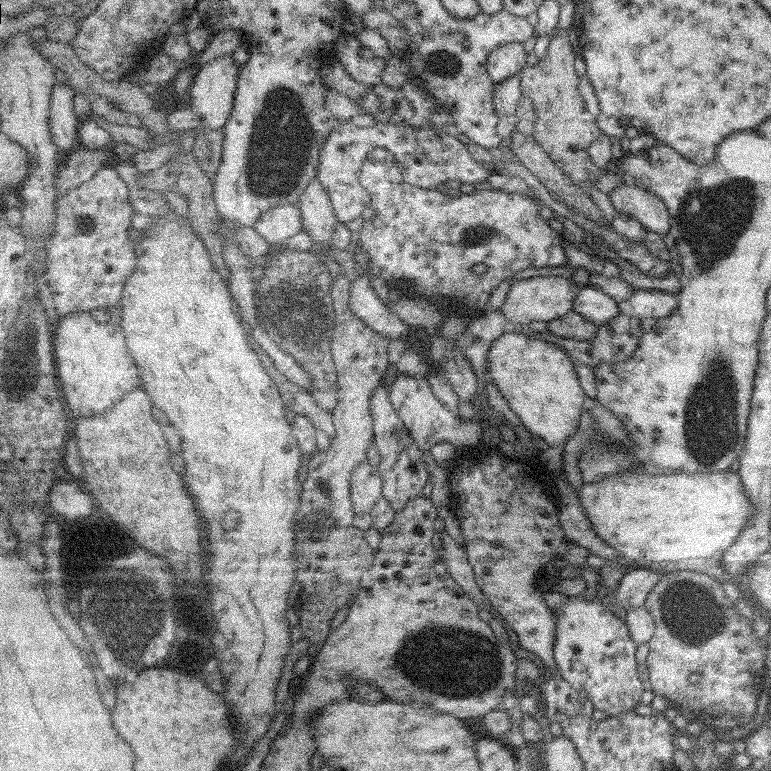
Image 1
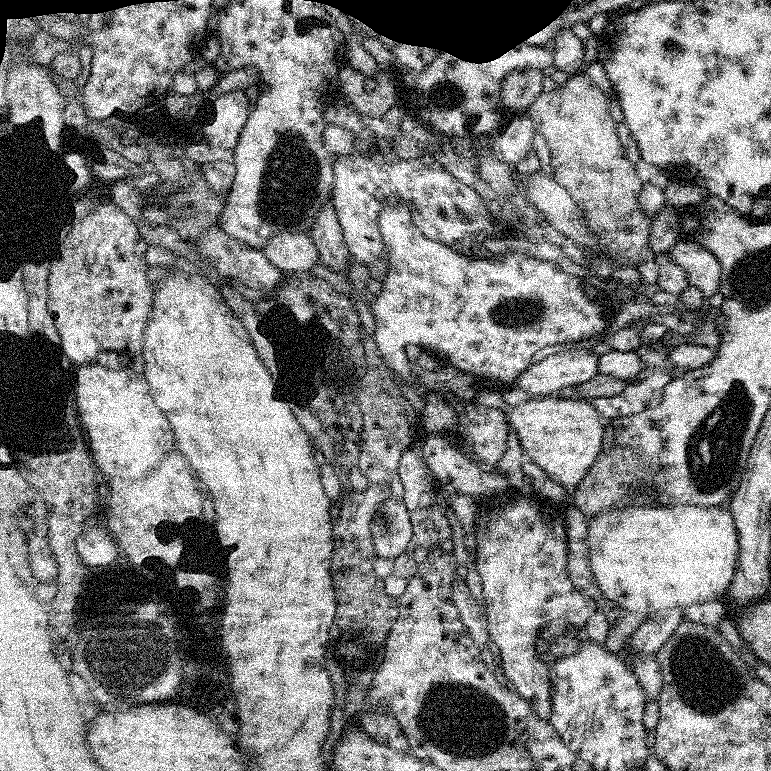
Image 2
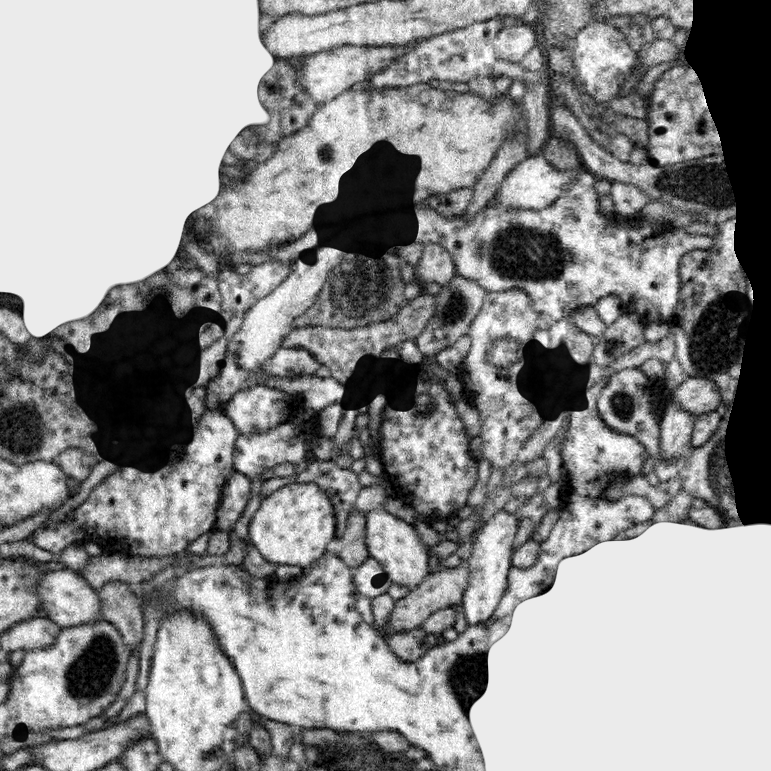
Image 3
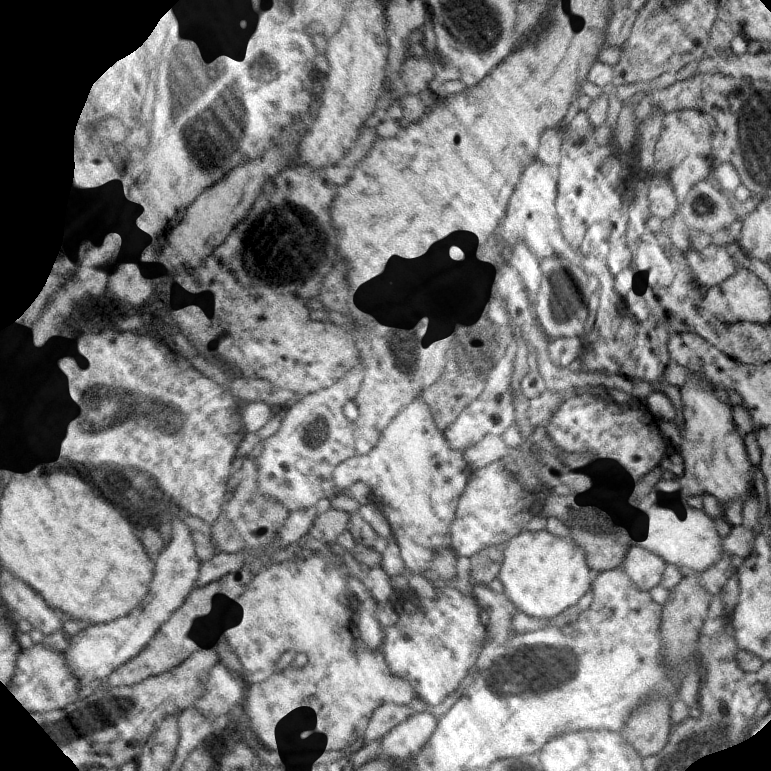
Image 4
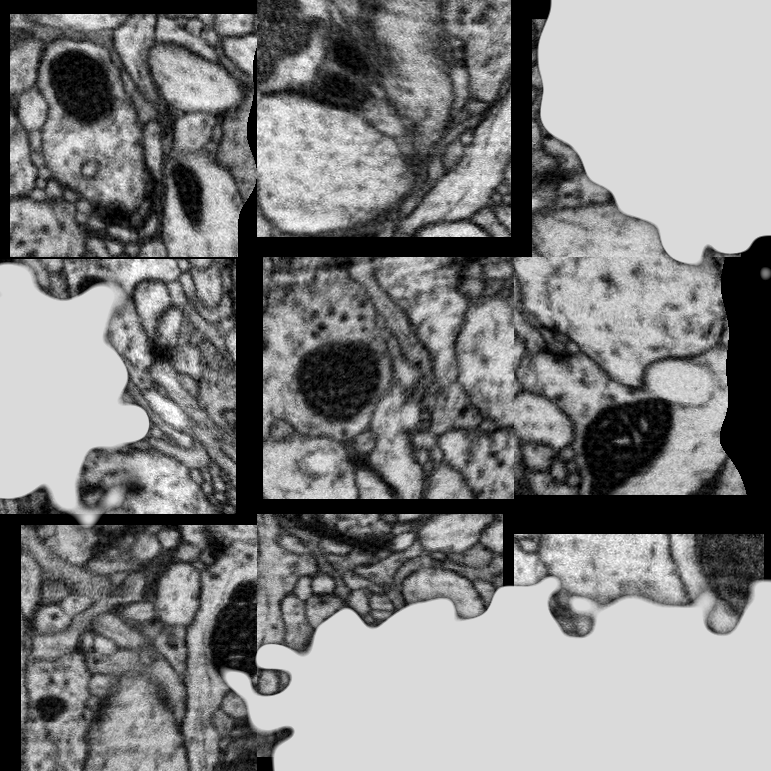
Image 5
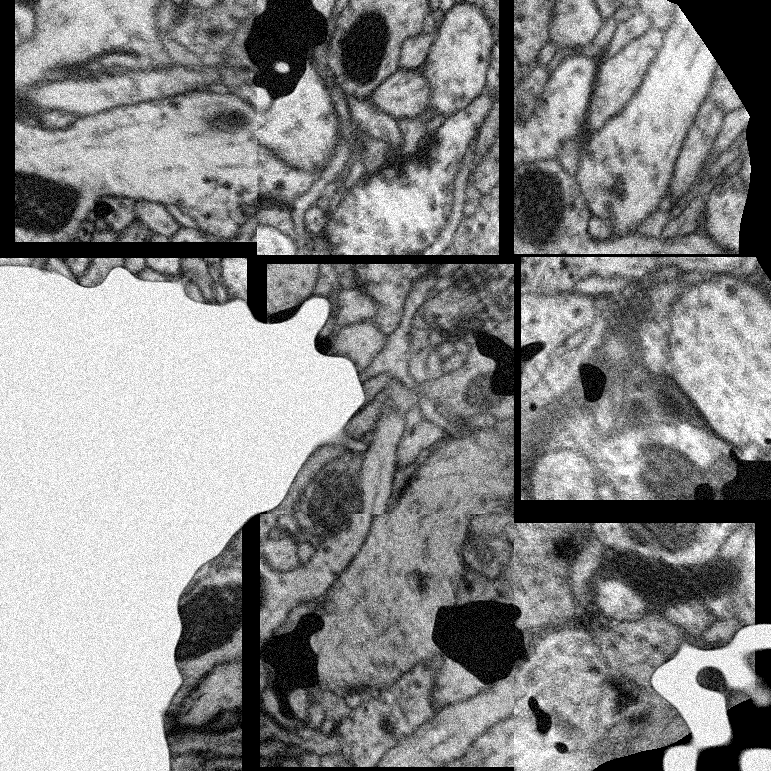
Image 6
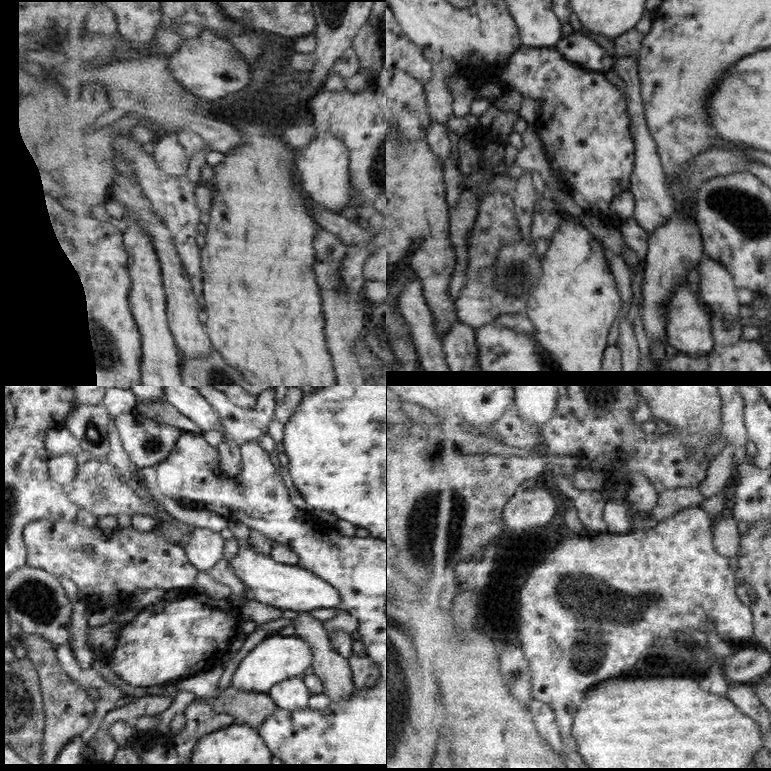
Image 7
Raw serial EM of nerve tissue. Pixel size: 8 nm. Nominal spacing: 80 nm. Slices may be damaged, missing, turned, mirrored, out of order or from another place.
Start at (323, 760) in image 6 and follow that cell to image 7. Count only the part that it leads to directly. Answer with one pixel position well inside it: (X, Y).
(170, 156)

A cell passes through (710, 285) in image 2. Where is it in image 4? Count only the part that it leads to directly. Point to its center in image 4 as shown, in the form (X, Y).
(716, 462)

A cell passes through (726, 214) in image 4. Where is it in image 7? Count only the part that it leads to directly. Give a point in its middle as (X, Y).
(91, 425)

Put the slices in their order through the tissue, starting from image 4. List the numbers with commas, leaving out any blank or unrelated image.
4, 7, 3, 6, 5, 1, 2

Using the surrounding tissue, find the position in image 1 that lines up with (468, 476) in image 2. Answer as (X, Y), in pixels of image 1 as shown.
(440, 421)

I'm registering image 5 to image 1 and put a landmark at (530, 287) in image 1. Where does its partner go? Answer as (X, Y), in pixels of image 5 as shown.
(437, 525)

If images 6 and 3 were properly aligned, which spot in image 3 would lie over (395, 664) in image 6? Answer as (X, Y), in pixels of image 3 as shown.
(398, 104)

